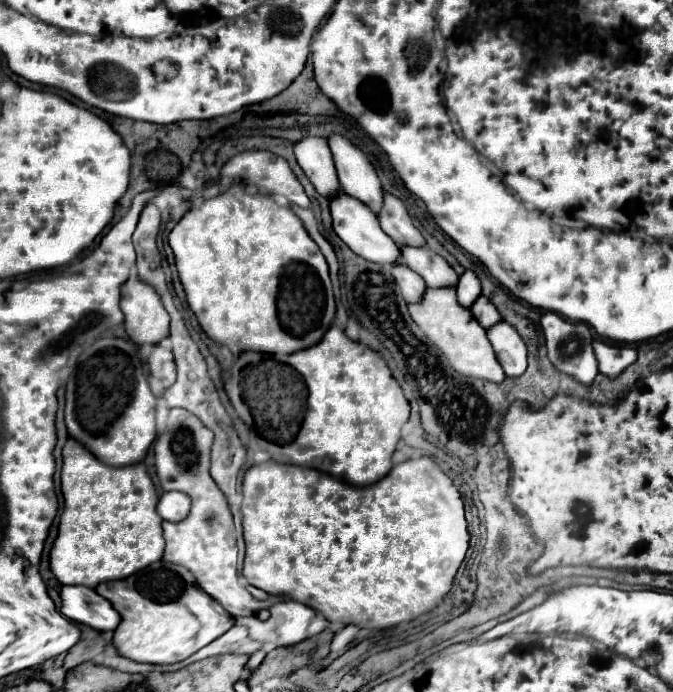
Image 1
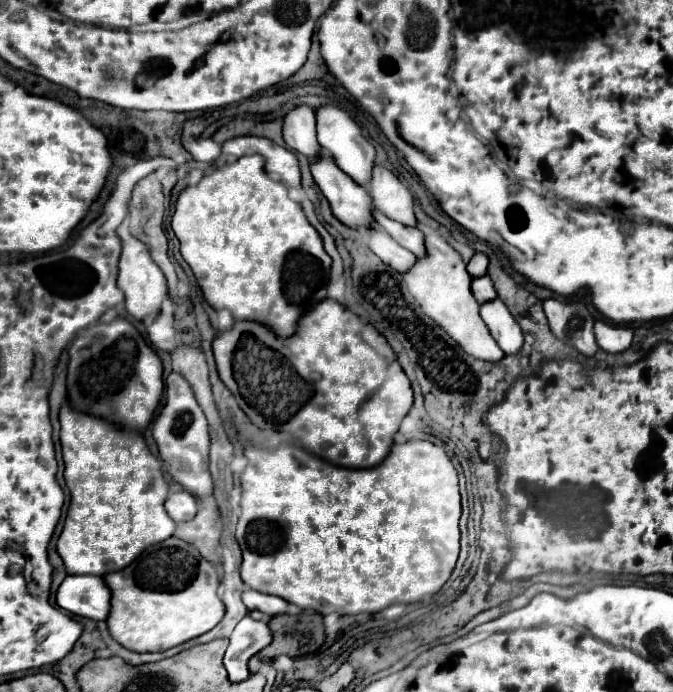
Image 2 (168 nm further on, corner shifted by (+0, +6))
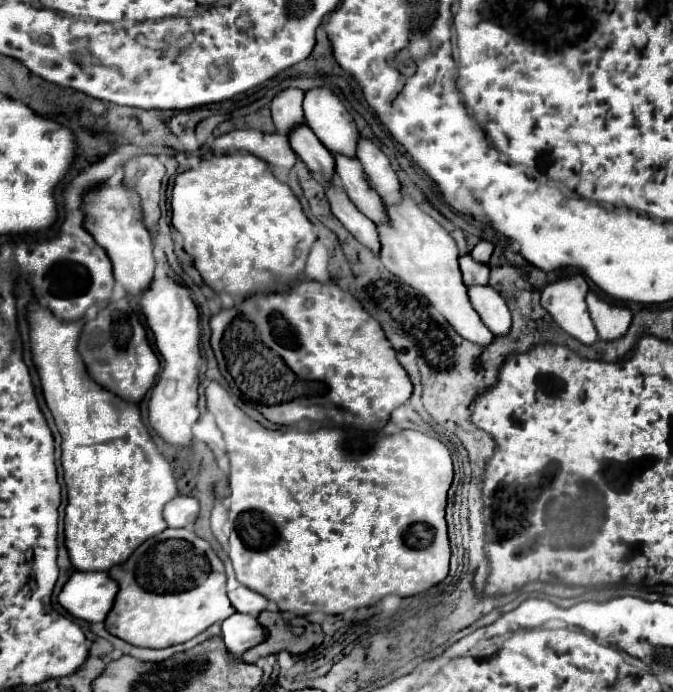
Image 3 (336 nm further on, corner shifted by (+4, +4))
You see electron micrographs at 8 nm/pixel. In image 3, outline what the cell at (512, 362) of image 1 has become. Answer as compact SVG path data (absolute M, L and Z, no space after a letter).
M489 284L487 286L467 286L467 294L469 294L473 308L481 316L483 324L495 336L507 334L507 330L511 326L511 312L509 312L503 296Z

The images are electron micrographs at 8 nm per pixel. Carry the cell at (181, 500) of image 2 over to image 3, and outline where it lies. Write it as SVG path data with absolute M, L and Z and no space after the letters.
M175 496L163 510L169 528L187 528L197 520L199 502L193 496Z

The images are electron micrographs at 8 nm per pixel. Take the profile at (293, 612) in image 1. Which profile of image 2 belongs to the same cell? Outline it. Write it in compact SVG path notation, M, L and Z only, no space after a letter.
M247 590L243 592L243 602L247 604L247 608L253 610L261 610L265 614L267 620L279 616L279 614L287 614L289 602L279 598L279 596L269 596L269 594L259 594L255 590Z

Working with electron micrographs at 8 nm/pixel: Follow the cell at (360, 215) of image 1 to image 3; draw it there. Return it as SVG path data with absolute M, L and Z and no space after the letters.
M299 124L289 132L289 142L295 154L307 164L311 172L319 172L325 182L333 180L335 174L335 160L333 154L319 142L313 130L307 124Z

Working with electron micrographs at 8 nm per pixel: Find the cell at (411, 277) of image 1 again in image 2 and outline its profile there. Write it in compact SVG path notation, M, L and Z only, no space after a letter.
M371 228L367 230L367 234L369 234L369 248L383 260L383 264L391 266L395 272L403 274L415 266L417 258L409 250L399 246L395 240L391 240L391 236L387 236L385 230Z

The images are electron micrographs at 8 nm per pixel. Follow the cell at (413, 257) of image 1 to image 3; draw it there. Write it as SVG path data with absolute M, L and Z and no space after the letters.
M333 154L335 158L335 180L339 182L339 186L343 186L343 190L347 192L347 196L351 198L351 202L373 222L387 222L387 216L383 214L383 202L375 190L375 186L371 184L369 176L365 174L361 162L357 158L349 158L345 154Z

